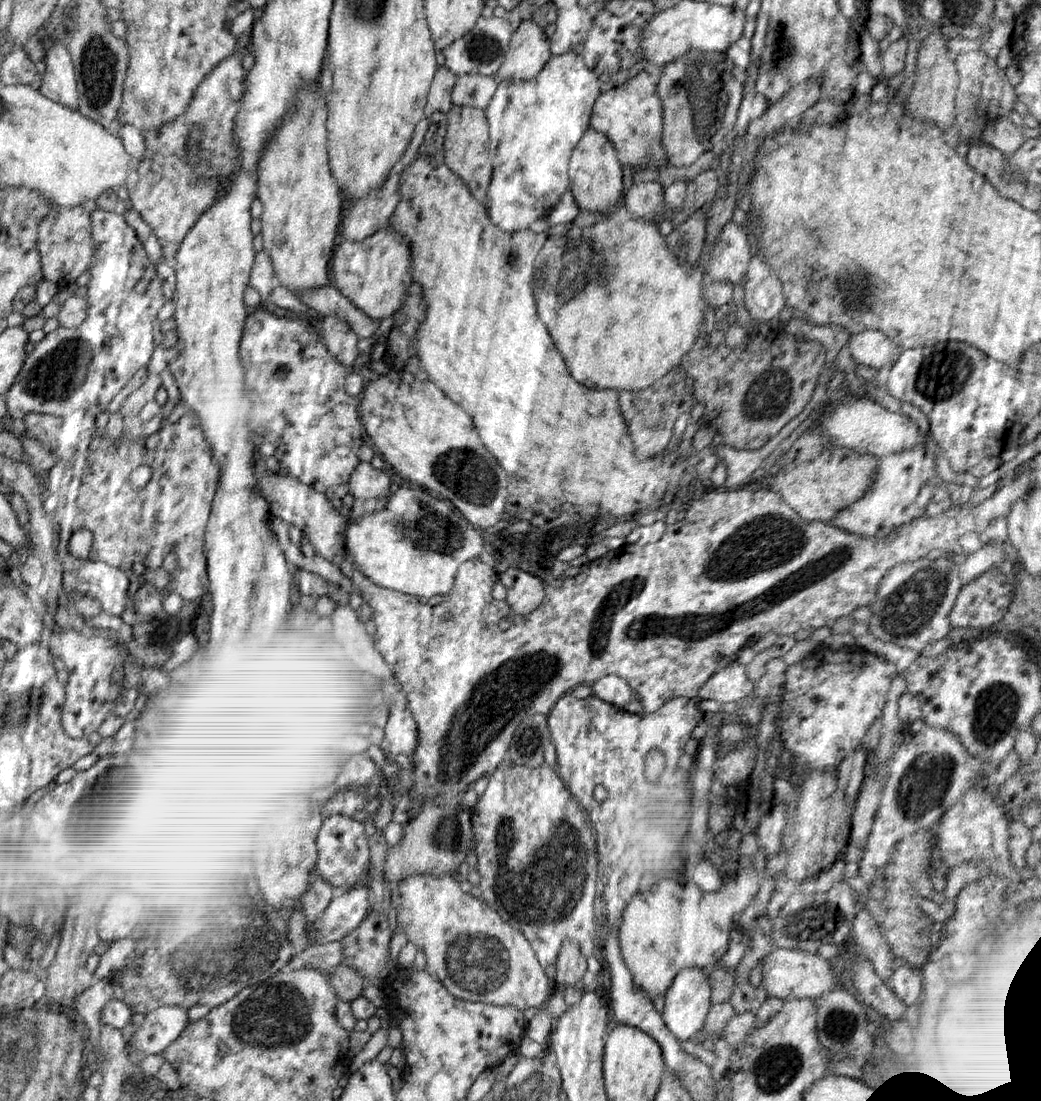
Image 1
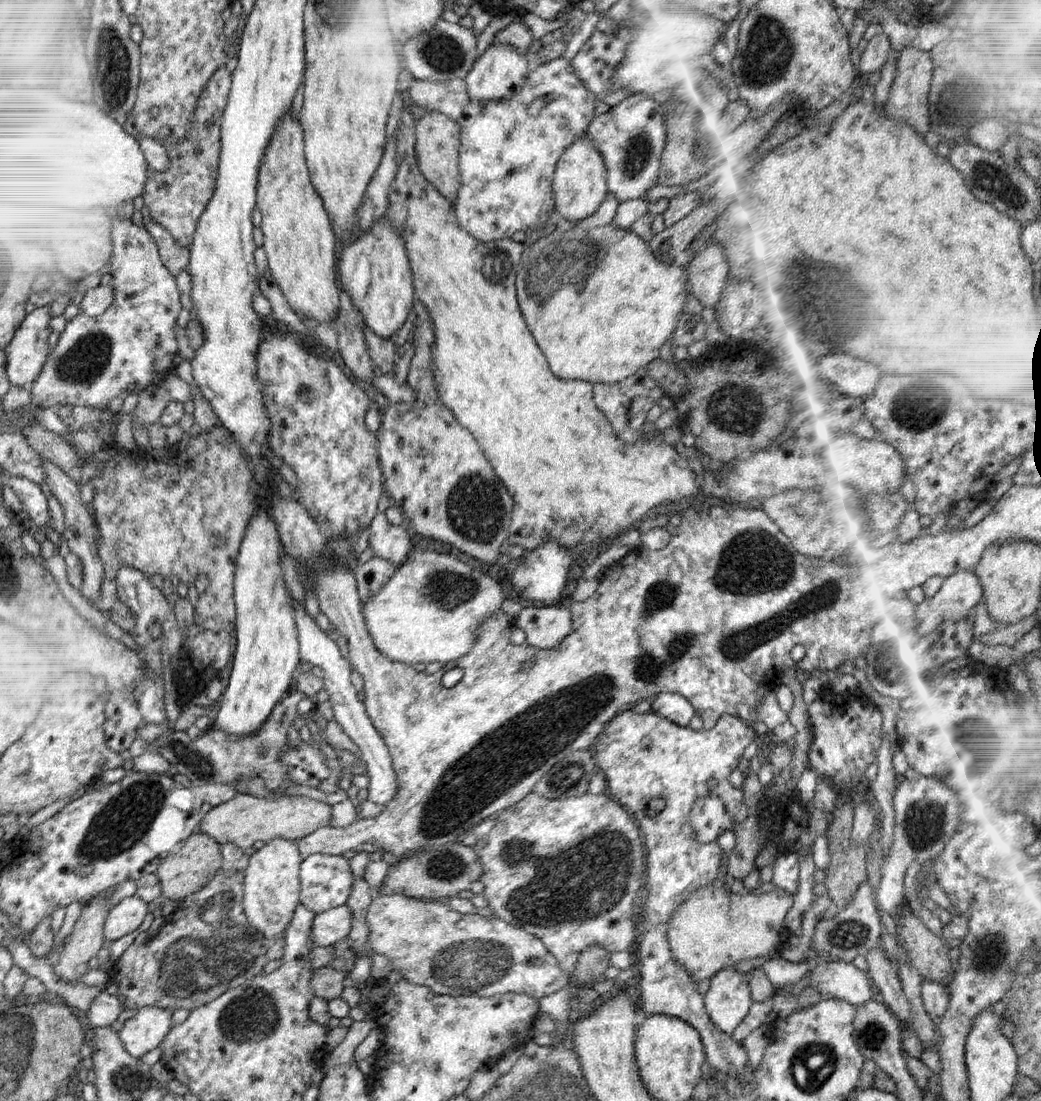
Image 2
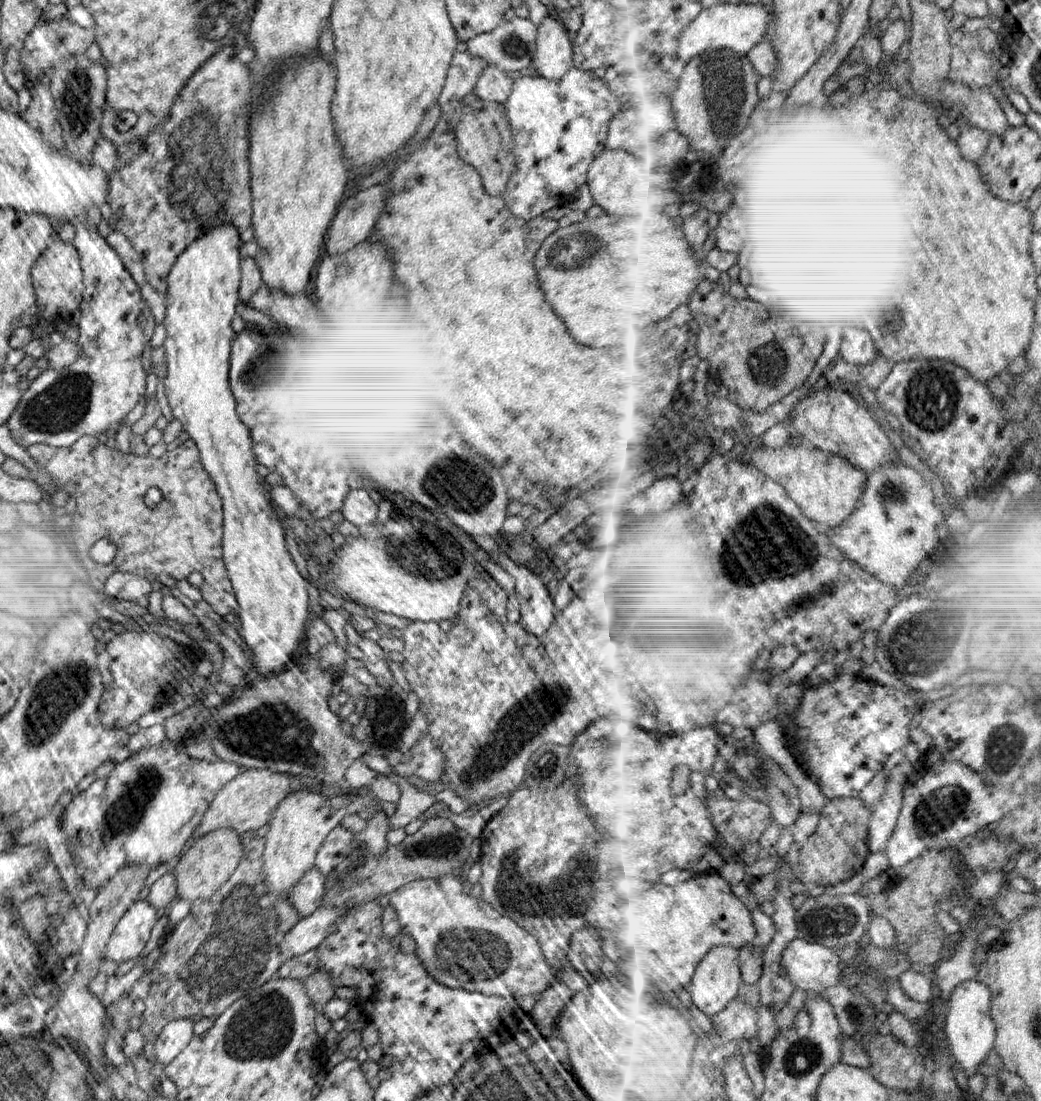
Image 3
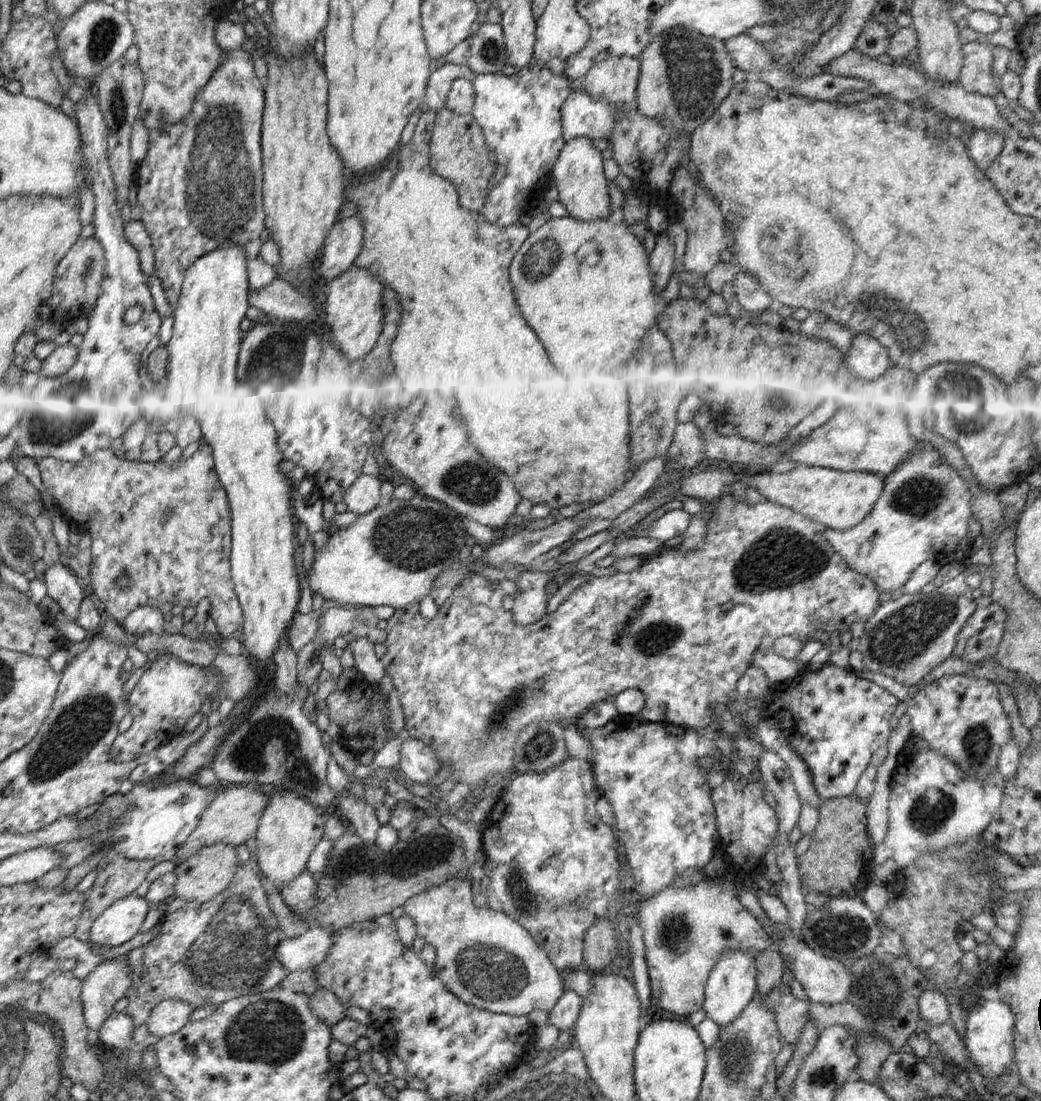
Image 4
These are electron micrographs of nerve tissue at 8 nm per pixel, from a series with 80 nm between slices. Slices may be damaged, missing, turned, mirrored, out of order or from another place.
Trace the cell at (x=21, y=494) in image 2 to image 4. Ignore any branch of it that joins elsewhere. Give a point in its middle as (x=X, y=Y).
(x=64, y=587)

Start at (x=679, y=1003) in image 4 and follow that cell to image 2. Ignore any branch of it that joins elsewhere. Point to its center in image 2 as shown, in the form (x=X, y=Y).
(x=712, y=930)

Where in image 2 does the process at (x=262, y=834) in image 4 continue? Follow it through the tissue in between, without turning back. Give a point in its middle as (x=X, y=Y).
(x=272, y=880)

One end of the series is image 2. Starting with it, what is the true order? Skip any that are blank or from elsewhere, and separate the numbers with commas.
2, 1, 3, 4

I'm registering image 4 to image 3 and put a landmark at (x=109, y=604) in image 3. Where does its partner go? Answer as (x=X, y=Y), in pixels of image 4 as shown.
(x=132, y=641)

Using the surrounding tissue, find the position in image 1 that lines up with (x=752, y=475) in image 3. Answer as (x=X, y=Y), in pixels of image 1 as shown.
(x=745, y=499)

